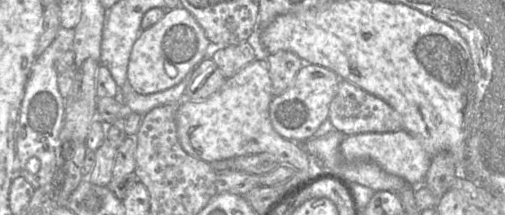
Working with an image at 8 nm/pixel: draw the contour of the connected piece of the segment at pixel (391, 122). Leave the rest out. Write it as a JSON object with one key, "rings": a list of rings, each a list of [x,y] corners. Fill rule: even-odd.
{"rings":[[[344,79],[338,82],[337,92],[329,106],[328,119],[336,130],[346,136],[370,132],[395,132],[403,129],[400,114],[389,103]]]}

